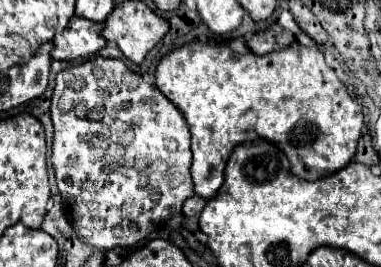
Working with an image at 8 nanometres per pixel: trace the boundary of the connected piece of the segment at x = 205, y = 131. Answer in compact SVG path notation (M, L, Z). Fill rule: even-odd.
M195 41L167 53L159 61L155 77L161 93L173 101L173 105L183 113L185 121L189 123L193 151L191 177L195 193L203 199L211 199L219 191L231 151L245 141L267 139L275 143L287 155L291 171L305 181L315 181L337 173L341 167L349 165L357 151L357 141L361 137L361 127L365 121L363 107L349 97L347 87L325 63L319 47L305 47L295 43L287 49L267 55L241 55L231 51L227 45L205 45Z

